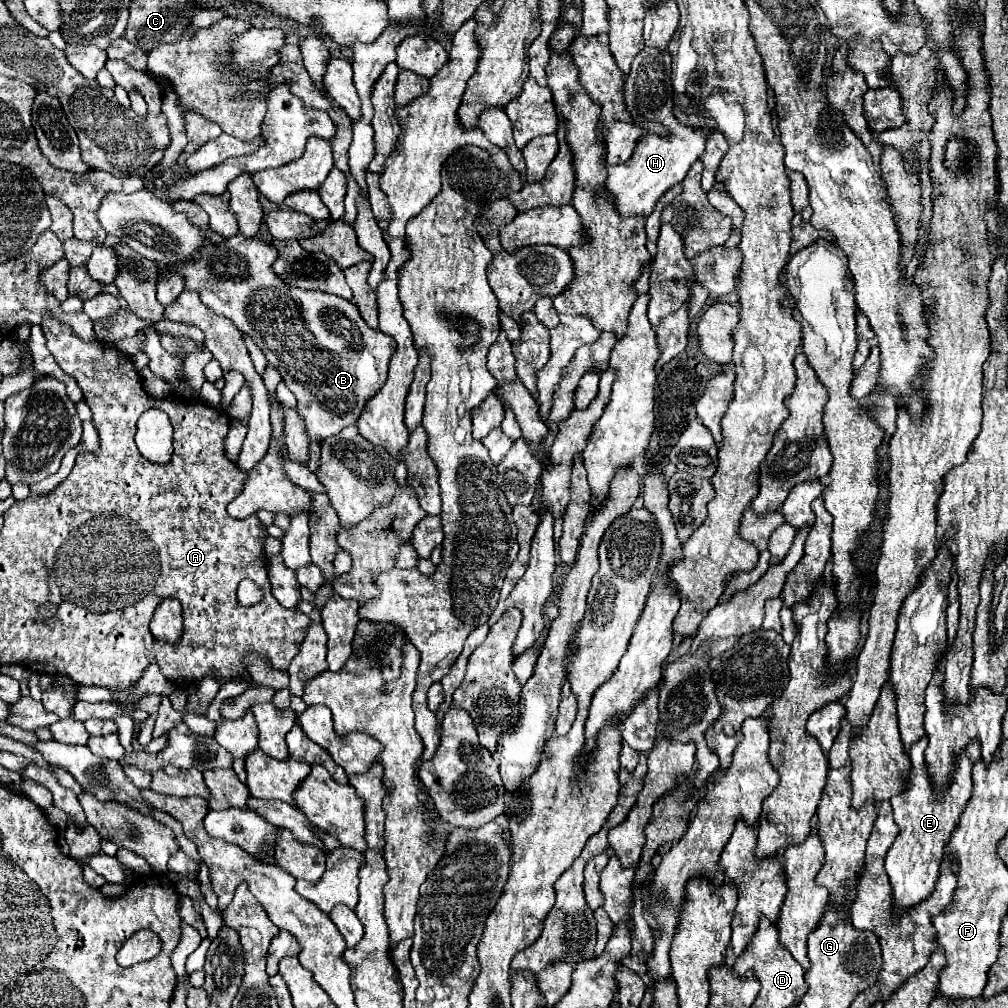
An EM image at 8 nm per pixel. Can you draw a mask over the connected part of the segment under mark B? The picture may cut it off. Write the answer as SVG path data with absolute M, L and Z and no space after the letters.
M236 234L220 244L208 242L200 252L200 260L182 264L176 268L176 272L184 274L184 288L198 292L202 304L216 314L230 318L240 332L246 332L254 340L254 344L264 352L266 360L280 372L290 392L298 398L298 414L306 420L310 438L324 440L342 428L356 424L366 400L370 400L384 386L388 362L396 350L396 342L388 334L368 328L354 302L334 294L284 284L284 280L280 280L280 276L276 276L272 270L276 256L278 252L272 242Z

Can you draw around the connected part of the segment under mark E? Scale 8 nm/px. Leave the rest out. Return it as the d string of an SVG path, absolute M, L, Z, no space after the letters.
M924 736L910 748L912 768L908 772L904 792L900 794L900 798L890 798L894 808L894 820L900 826L900 834L888 850L886 872L890 876L894 904L898 912L916 906L934 890L934 884L940 876L938 870L944 854L944 844L950 840L950 834L966 808L972 792L972 764L980 758L980 744L972 740L972 744L968 744L968 748L960 752L960 760L956 762L956 776L952 776L952 786L948 786L948 792L944 792L944 800L936 800L936 792L932 792L932 780L928 780L928 766L924 760L926 744L928 740Z

